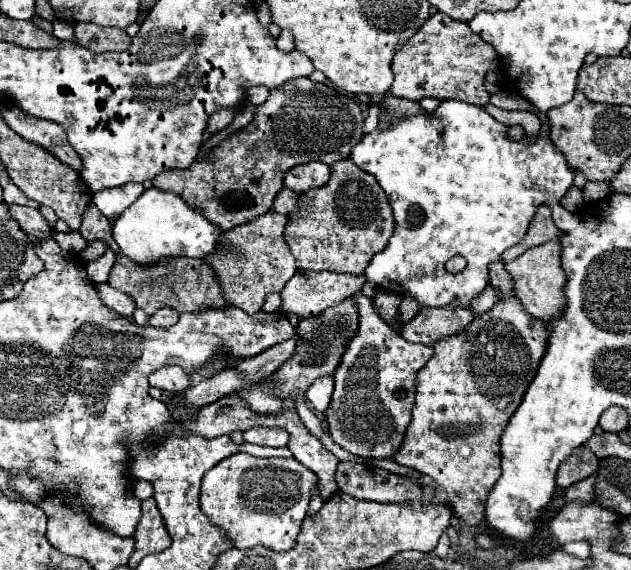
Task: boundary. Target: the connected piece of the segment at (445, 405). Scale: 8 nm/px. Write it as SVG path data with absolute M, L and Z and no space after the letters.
M502 261L490 265L490 283L500 293L496 305L488 313L474 317L474 321L460 333L444 337L432 345L432 359L416 375L416 403L412 409L412 421L406 429L402 445L392 455L396 463L414 467L444 487L454 515L466 525L478 525L484 519L488 493L502 475L500 437L510 417L522 403L548 343L546 323L526 313L524 305L516 301L514 281L504 269Z

